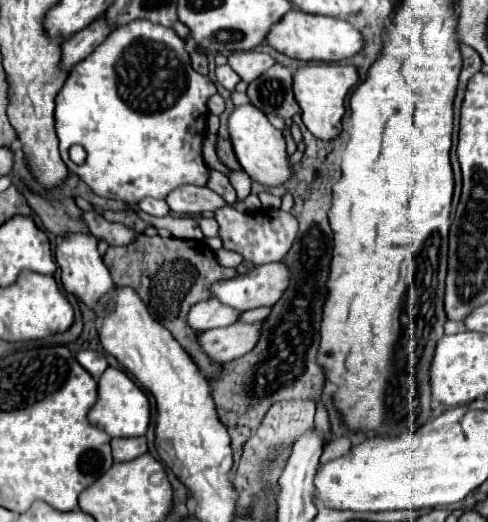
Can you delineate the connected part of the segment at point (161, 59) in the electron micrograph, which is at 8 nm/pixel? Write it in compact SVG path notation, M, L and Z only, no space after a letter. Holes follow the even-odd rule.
M137 21L137 23L129 23L129 27L119 27L117 31L111 31L111 35L105 39L105 43L101 43L87 59L83 59L77 67L73 67L73 71L69 73L69 77L65 79L65 85L61 87L61 91L55 97L55 131L59 137L59 151L61 151L61 159L65 161L65 165L69 167L69 171L77 173L97 195L101 197L109 197L109 199L121 199L121 201L135 201L139 203L139 199L143 197L153 197L153 199L165 199L175 187L179 185L205 185L209 171L207 165L203 161L201 155L201 147L203 147L203 139L205 139L205 123L207 123L207 99L217 93L215 85L209 81L209 77L199 75L189 61L189 53L185 49L185 41L169 27L159 27L155 23L147 23L147 21ZM71 145L83 145L87 151L87 159L83 165L77 165L69 159L69 147Z

